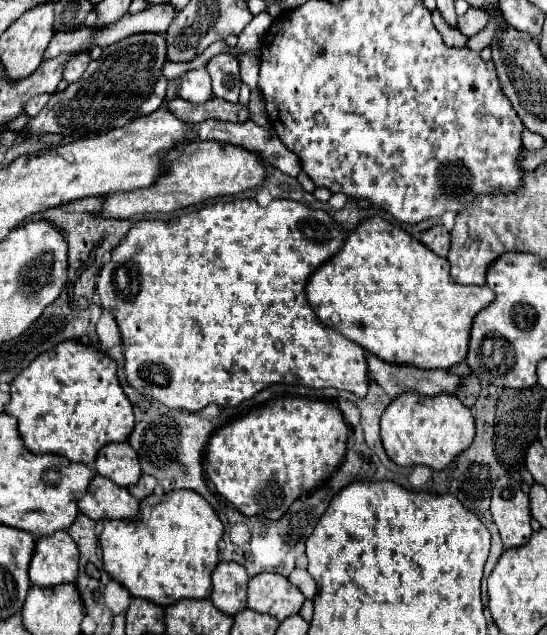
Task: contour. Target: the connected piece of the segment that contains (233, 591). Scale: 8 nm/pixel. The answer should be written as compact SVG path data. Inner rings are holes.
M220 560L212 572L212 604L226 612L228 616L238 614L246 608L246 584L248 584L246 568L236 562Z

